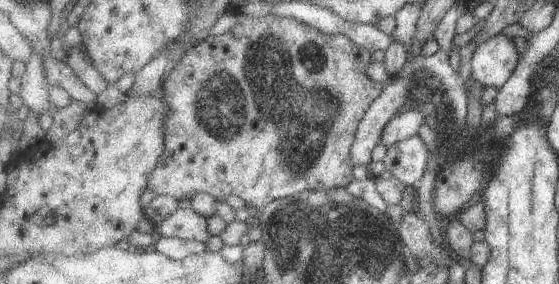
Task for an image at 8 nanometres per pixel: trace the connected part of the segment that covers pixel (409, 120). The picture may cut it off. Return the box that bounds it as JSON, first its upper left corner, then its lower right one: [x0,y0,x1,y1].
[381,109,427,147]

